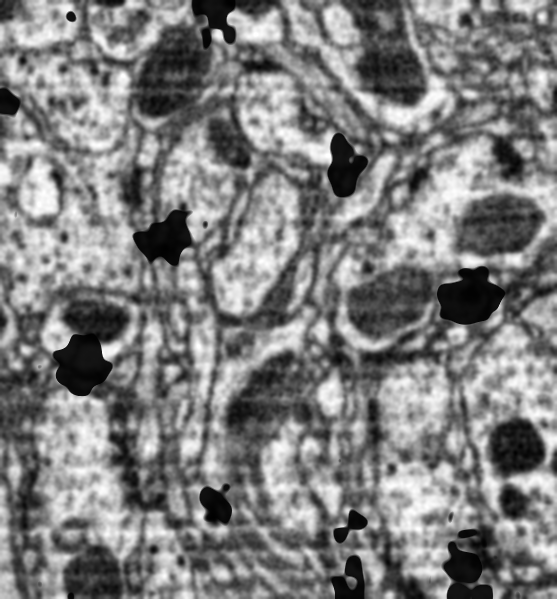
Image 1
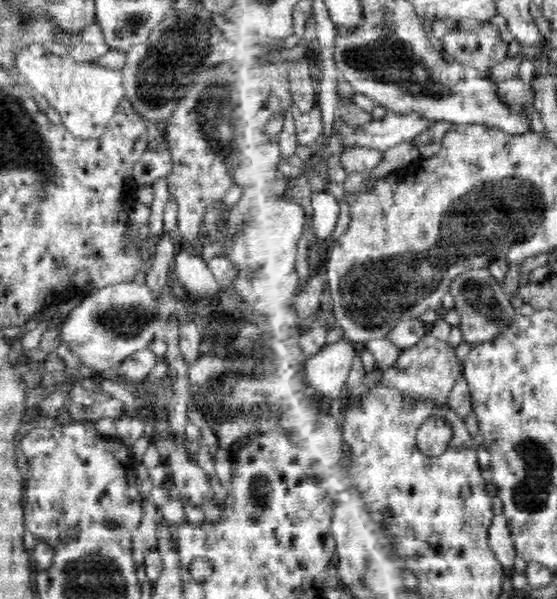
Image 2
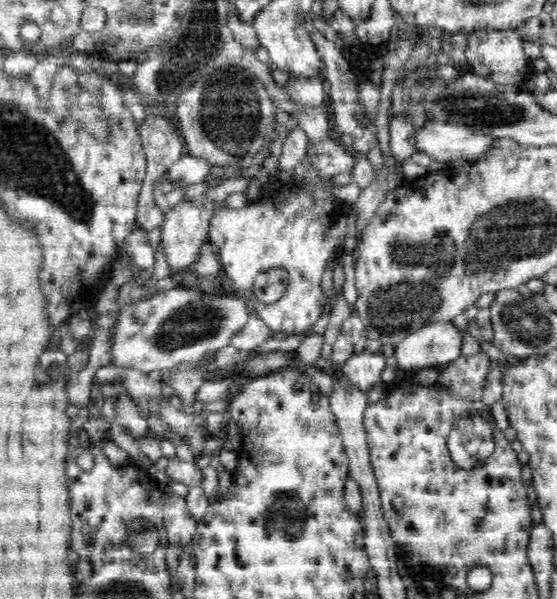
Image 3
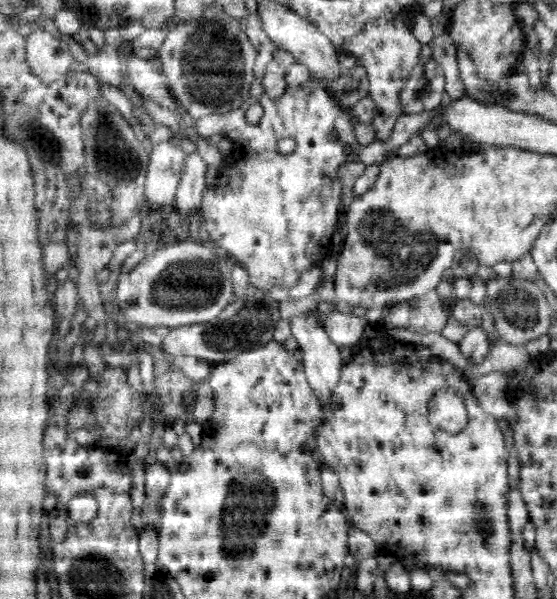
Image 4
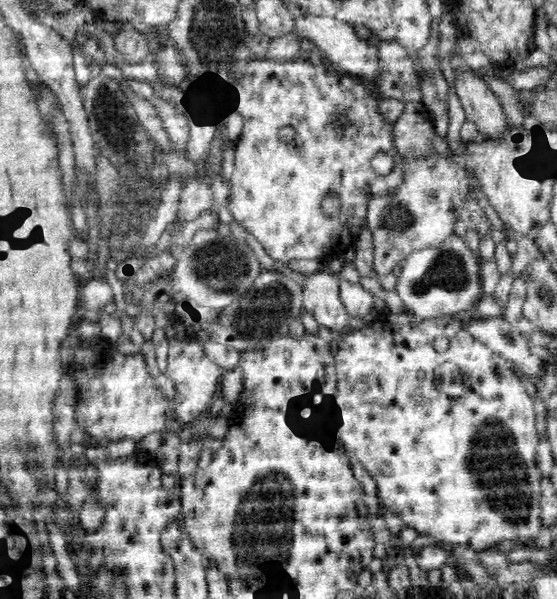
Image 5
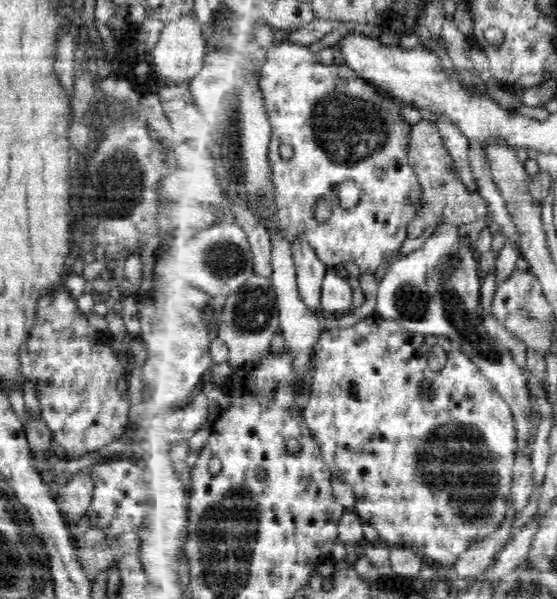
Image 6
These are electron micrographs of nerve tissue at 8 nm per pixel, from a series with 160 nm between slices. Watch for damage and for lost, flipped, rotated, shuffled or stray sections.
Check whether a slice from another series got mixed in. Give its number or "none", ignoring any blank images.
none

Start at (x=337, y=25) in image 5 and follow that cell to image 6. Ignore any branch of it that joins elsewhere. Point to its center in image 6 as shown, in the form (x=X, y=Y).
(x=415, y=77)

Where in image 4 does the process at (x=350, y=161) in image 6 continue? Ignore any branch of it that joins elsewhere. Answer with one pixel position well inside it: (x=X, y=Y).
(x=272, y=213)

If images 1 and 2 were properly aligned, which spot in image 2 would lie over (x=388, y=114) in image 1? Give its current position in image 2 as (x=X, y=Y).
(x=387, y=109)

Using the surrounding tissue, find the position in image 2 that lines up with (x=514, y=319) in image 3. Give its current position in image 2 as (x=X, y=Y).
(x=491, y=299)

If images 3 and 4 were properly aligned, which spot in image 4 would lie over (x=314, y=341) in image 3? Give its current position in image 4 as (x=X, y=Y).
(x=291, y=319)

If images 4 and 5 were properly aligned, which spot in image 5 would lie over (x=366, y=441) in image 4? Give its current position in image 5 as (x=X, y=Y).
(x=388, y=427)

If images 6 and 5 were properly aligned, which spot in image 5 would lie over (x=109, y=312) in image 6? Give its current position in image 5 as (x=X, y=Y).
(x=125, y=312)

